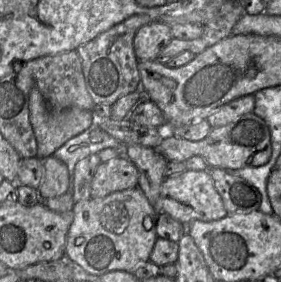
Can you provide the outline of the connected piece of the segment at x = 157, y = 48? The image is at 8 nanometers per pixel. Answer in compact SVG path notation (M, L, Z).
M153 21L141 26L136 31L133 40L134 52L138 62L143 60L158 60L161 51L169 44L172 38L171 26L164 22Z

